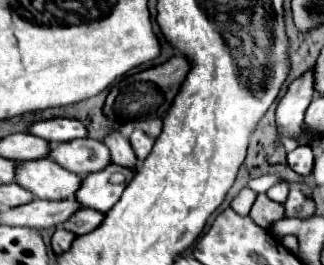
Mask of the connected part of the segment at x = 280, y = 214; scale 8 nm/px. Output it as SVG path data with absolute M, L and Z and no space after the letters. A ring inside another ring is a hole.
M258 194L252 210L250 210L250 218L262 226L262 228L270 228L274 222L286 218L284 214L284 204L278 204L274 200L270 200L266 194Z

